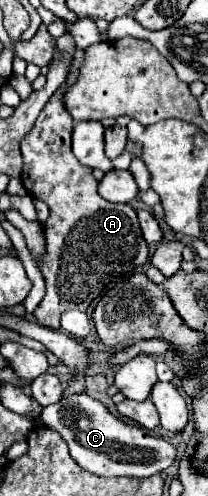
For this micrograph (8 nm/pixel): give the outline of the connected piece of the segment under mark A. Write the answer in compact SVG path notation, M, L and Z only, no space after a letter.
M77 49L71 57L65 83L47 101L35 121L35 127L21 141L21 183L31 197L45 201L51 209L51 217L43 227L47 255L45 263L41 265L47 293L33 313L37 323L49 329L61 329L61 315L69 309L87 311L91 301L97 299L101 291L105 293L117 283L117 271L119 281L123 281L141 269L149 255L149 247L143 241L135 209L127 203L105 201L97 193L99 181L93 177L93 171L81 165L71 151L73 117L67 113L63 95L71 85L75 85L83 61L85 51Z

